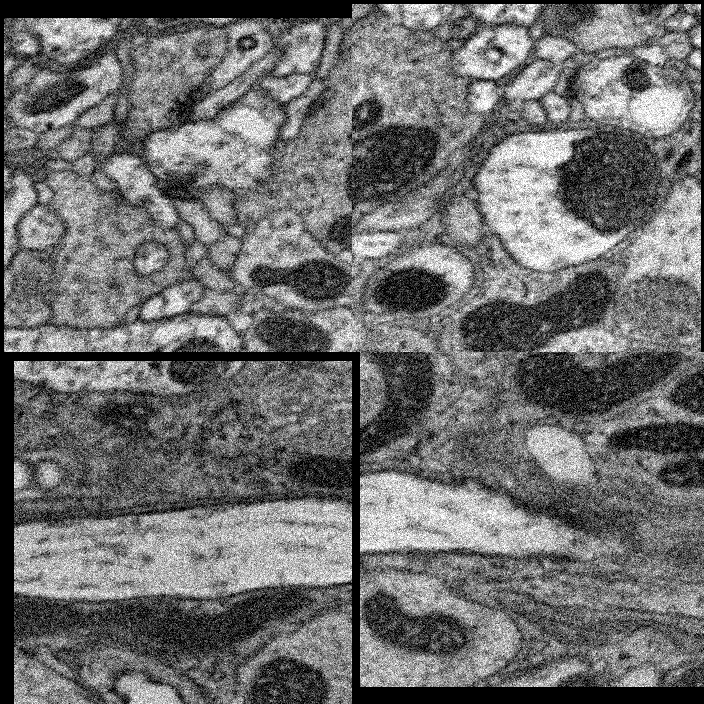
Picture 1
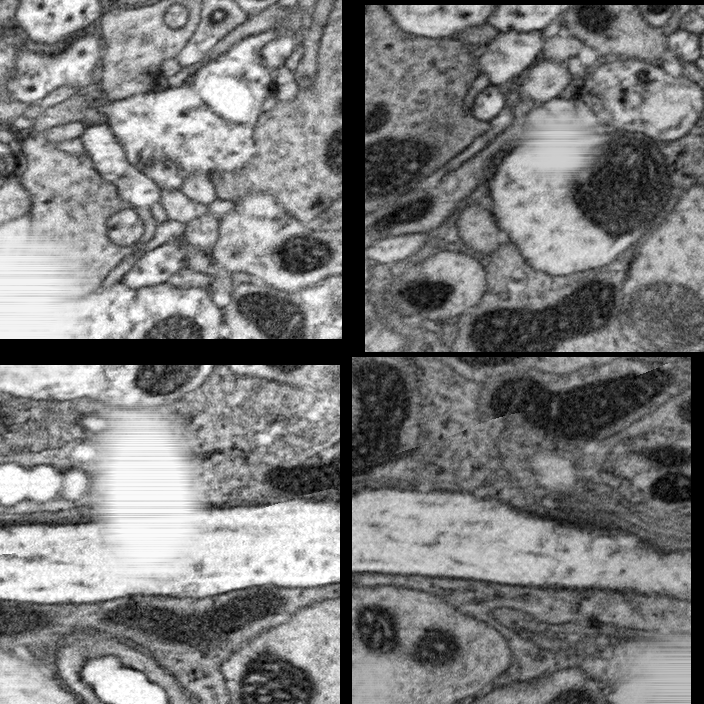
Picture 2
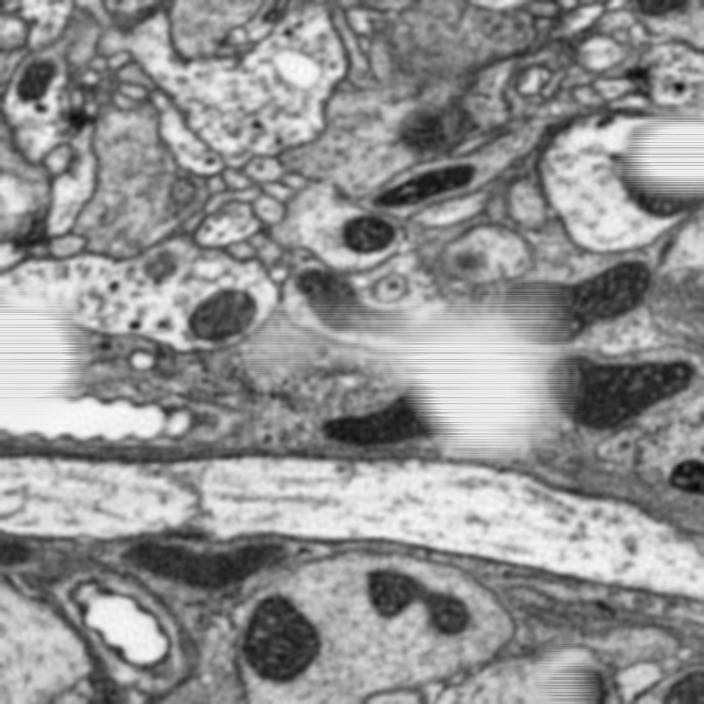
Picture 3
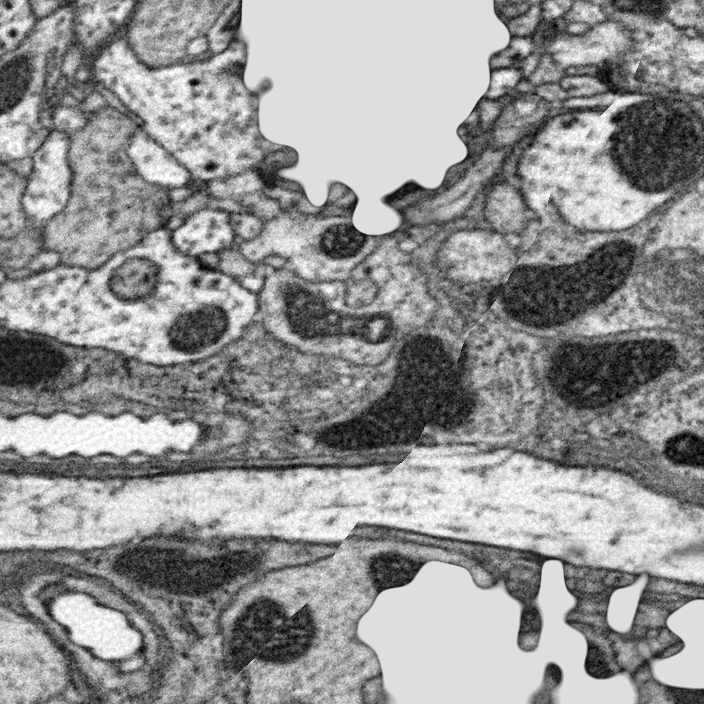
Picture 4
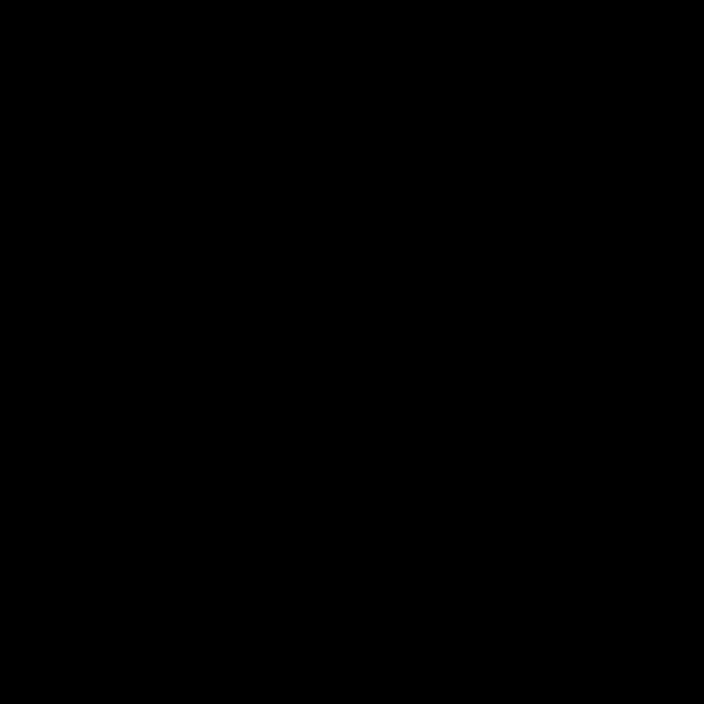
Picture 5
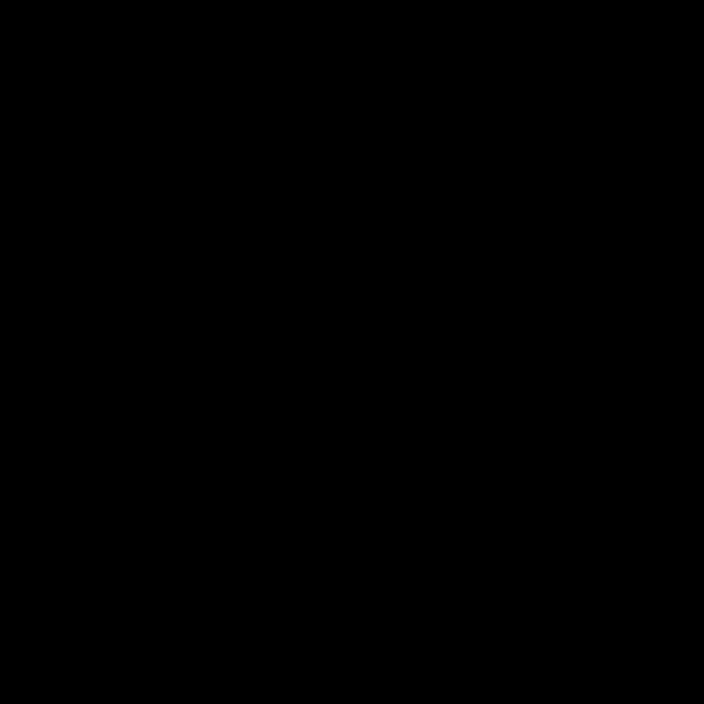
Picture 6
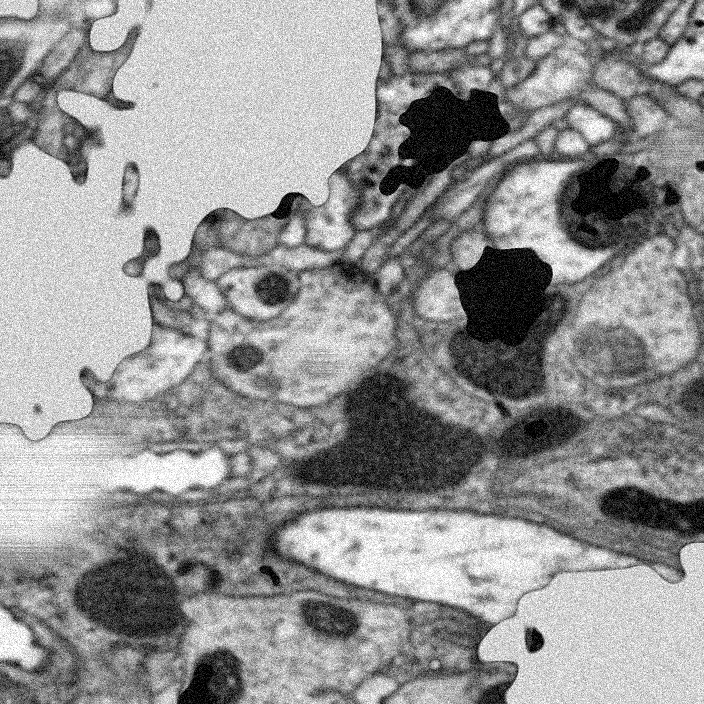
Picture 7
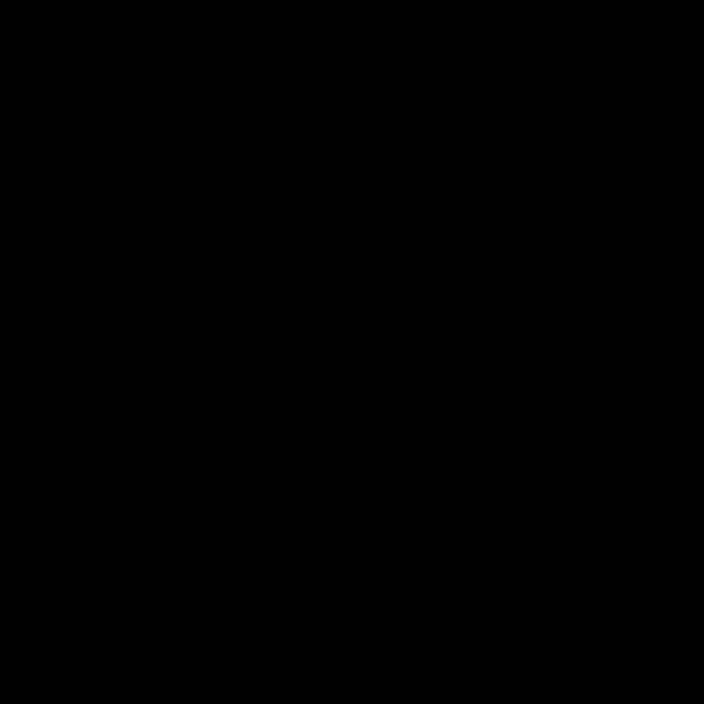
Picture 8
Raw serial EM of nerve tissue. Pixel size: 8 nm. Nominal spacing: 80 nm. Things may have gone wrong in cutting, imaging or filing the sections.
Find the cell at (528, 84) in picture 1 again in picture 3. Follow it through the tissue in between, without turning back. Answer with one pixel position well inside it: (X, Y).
(598, 52)

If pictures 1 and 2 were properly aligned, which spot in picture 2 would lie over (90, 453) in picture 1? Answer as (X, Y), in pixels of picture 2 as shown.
(53, 461)

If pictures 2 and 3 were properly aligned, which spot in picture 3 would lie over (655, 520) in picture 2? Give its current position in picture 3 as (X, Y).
(671, 510)

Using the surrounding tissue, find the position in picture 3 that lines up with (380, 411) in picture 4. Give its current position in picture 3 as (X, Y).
(404, 407)

